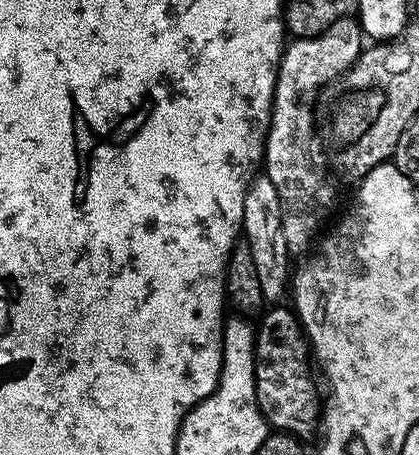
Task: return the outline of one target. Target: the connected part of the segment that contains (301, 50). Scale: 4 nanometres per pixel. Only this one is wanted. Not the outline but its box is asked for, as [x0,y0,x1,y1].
[264,19,363,259]

